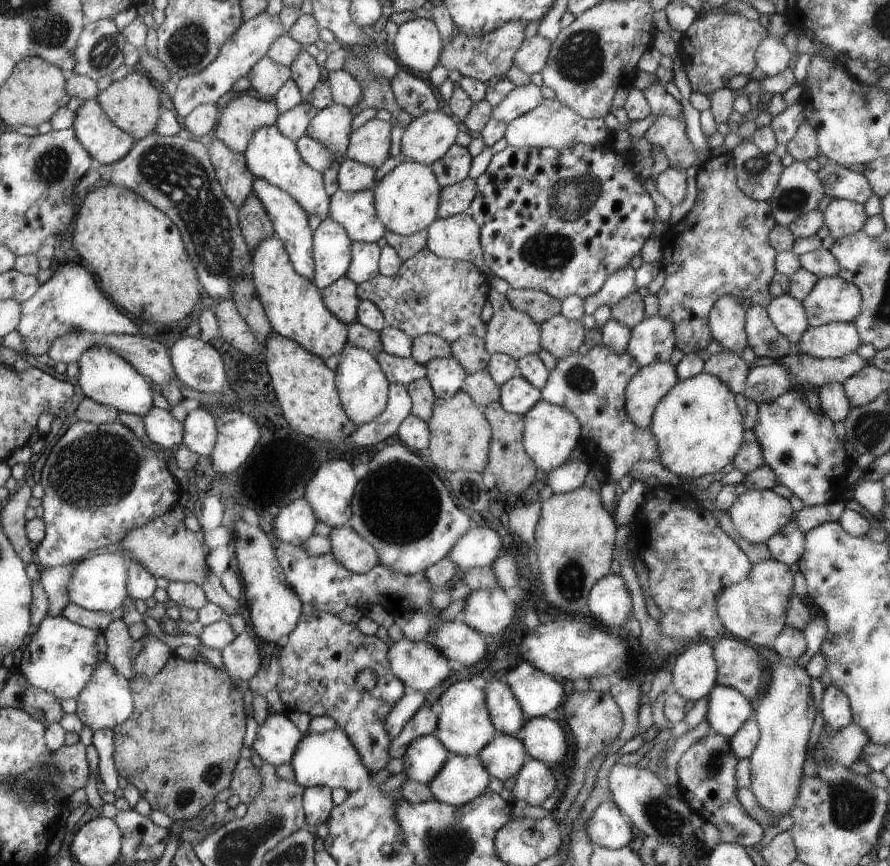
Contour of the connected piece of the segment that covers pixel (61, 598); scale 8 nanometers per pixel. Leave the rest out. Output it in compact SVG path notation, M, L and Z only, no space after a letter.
M78 563L60 565L41 572L42 586L48 594L49 606L47 616L58 616L69 604L67 590L72 578L73 568Z

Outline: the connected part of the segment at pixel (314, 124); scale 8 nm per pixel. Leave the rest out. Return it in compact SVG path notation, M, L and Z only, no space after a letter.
M333 103L314 115L306 135L345 154L350 144L353 118L350 108Z

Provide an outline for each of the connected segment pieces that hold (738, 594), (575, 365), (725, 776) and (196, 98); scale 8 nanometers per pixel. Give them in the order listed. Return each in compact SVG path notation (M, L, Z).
M772 558L753 564L744 580L726 587L718 597L718 613L728 635L750 642L752 646L768 646L785 629L793 595L792 584L794 574L788 565Z
M594 345L585 356L576 352L560 359L542 388L542 400L567 408L579 419L583 426L583 448L594 446L594 450L604 457L603 470L607 474L602 485L618 486L618 481L638 461L659 462L657 438L649 428L644 430L633 423L626 412L626 388L639 368L638 360L630 353L620 355L610 347Z
M710 732L682 754L677 763L677 787L682 791L682 799L691 807L693 813L706 823L711 822L717 826L722 843L738 843L753 847L762 840L764 828L744 810L738 800L739 786L735 775L738 761L739 759L732 754L729 739Z
M264 11L262 14L244 21L238 32L219 50L216 61L208 65L202 72L179 80L174 96L171 98L179 116L186 118L194 108L204 103L218 103L218 98L223 94L229 97L233 84L239 78L246 77L251 66L266 55L272 43L286 32L279 14Z

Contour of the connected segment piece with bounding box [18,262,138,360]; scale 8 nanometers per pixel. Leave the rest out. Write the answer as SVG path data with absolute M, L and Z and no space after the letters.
M61 262L55 265L53 275L40 285L35 296L22 303L22 320L18 331L24 340L25 355L32 354L37 359L45 360L55 340L72 330L136 335L138 326L128 320L126 312L122 314L112 306L112 302L96 288L92 274L84 266Z

